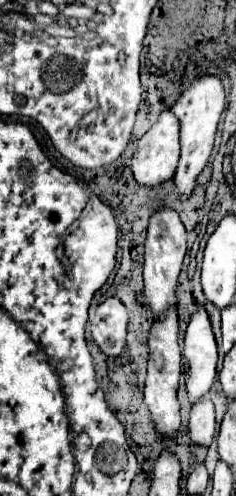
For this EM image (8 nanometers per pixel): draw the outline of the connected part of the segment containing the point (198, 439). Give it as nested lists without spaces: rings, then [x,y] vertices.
[[[204,396],[198,404],[192,406],[190,412],[190,424],[188,432],[194,444],[198,446],[210,446],[216,430],[216,420],[214,420],[214,404],[208,396]]]

